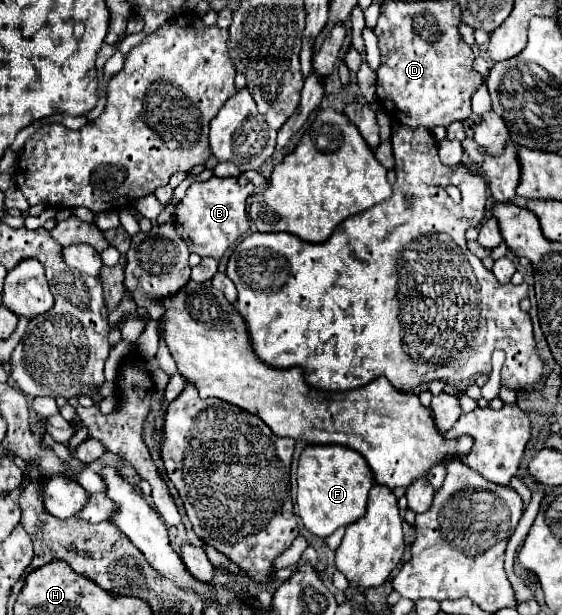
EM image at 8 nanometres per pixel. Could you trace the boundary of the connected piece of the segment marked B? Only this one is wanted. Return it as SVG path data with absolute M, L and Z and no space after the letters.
M211 177L203 183L193 183L175 215L175 227L179 235L187 241L191 253L199 253L201 257L219 259L229 245L249 233L247 221L247 199L253 193L253 185L239 185L237 177Z

